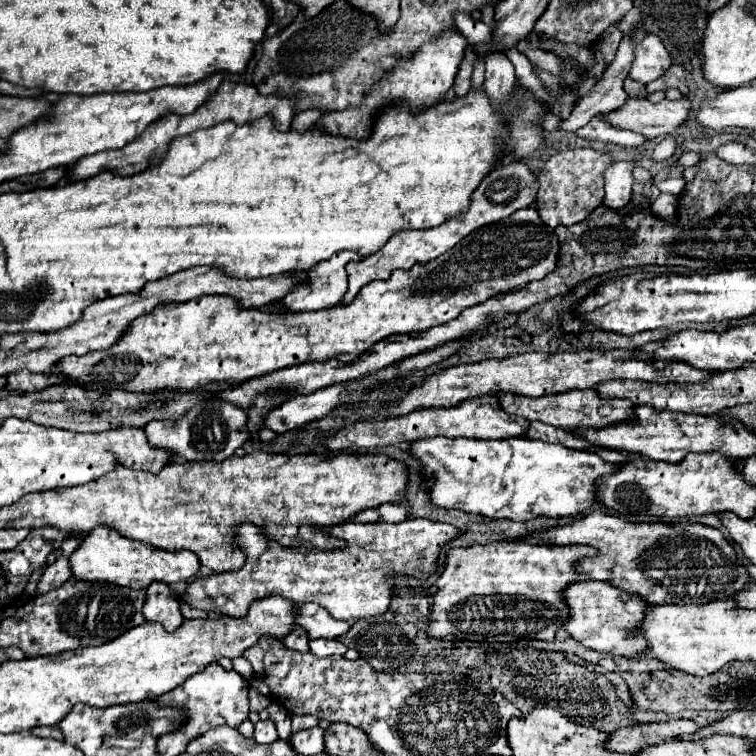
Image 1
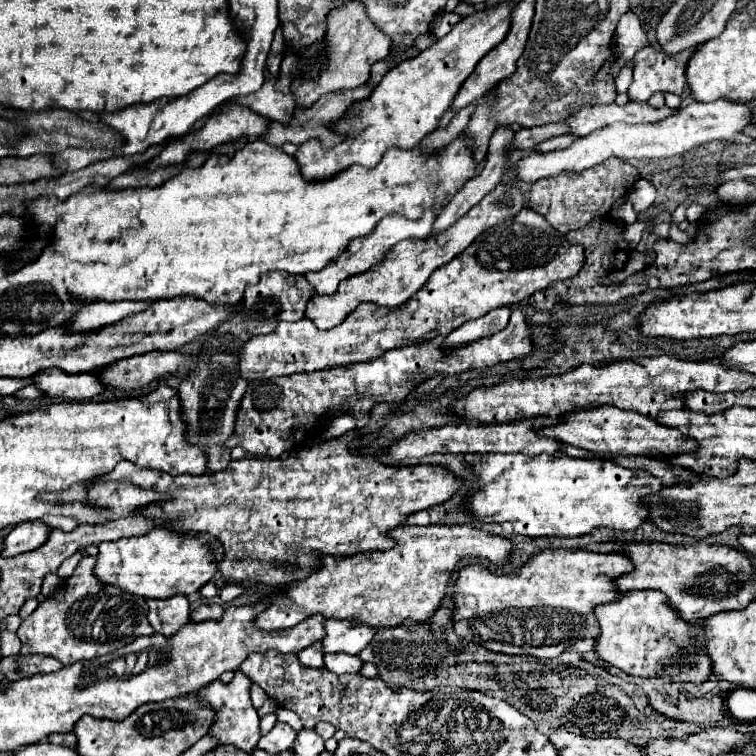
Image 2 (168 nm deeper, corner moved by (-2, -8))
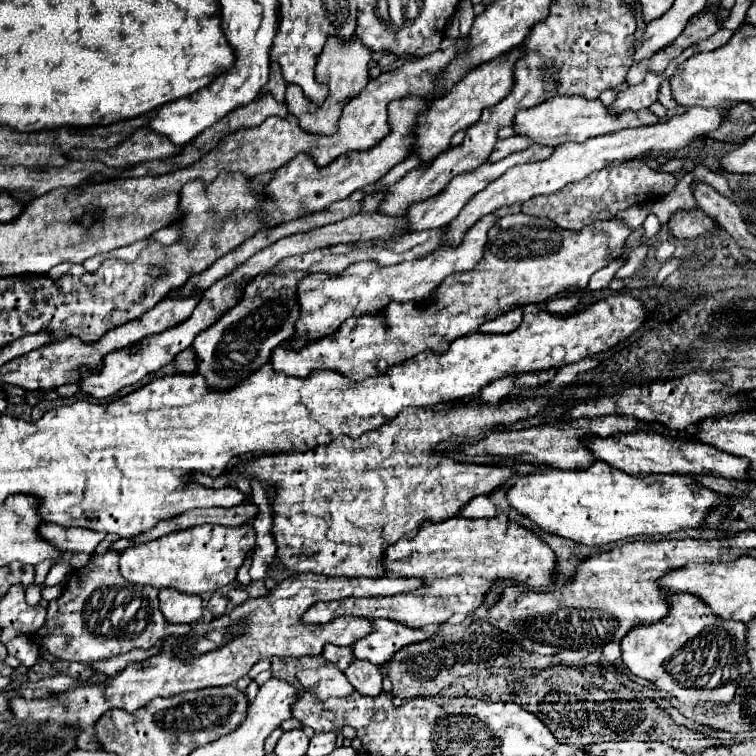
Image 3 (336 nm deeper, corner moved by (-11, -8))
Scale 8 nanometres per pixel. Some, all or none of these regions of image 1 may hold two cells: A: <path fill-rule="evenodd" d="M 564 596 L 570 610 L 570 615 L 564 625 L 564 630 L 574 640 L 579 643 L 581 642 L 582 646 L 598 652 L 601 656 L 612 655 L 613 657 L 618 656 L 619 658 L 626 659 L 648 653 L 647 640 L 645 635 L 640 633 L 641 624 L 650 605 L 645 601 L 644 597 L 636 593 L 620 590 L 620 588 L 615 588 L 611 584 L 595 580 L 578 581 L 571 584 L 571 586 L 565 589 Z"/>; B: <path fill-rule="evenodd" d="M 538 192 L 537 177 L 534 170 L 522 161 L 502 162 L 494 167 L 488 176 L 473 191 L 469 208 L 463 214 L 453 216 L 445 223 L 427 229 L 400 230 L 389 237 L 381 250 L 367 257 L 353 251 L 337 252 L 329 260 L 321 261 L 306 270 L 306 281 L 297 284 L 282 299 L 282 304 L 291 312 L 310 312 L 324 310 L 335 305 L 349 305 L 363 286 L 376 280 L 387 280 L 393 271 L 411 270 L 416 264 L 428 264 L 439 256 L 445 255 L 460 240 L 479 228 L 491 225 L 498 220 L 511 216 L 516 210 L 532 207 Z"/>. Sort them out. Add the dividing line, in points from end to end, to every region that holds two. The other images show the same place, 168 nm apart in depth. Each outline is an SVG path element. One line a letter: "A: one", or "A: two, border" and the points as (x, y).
A: one
B: two, border (364, 258), (359, 262), (349, 262), (345, 266), (348, 286), (340, 300), (340, 304)

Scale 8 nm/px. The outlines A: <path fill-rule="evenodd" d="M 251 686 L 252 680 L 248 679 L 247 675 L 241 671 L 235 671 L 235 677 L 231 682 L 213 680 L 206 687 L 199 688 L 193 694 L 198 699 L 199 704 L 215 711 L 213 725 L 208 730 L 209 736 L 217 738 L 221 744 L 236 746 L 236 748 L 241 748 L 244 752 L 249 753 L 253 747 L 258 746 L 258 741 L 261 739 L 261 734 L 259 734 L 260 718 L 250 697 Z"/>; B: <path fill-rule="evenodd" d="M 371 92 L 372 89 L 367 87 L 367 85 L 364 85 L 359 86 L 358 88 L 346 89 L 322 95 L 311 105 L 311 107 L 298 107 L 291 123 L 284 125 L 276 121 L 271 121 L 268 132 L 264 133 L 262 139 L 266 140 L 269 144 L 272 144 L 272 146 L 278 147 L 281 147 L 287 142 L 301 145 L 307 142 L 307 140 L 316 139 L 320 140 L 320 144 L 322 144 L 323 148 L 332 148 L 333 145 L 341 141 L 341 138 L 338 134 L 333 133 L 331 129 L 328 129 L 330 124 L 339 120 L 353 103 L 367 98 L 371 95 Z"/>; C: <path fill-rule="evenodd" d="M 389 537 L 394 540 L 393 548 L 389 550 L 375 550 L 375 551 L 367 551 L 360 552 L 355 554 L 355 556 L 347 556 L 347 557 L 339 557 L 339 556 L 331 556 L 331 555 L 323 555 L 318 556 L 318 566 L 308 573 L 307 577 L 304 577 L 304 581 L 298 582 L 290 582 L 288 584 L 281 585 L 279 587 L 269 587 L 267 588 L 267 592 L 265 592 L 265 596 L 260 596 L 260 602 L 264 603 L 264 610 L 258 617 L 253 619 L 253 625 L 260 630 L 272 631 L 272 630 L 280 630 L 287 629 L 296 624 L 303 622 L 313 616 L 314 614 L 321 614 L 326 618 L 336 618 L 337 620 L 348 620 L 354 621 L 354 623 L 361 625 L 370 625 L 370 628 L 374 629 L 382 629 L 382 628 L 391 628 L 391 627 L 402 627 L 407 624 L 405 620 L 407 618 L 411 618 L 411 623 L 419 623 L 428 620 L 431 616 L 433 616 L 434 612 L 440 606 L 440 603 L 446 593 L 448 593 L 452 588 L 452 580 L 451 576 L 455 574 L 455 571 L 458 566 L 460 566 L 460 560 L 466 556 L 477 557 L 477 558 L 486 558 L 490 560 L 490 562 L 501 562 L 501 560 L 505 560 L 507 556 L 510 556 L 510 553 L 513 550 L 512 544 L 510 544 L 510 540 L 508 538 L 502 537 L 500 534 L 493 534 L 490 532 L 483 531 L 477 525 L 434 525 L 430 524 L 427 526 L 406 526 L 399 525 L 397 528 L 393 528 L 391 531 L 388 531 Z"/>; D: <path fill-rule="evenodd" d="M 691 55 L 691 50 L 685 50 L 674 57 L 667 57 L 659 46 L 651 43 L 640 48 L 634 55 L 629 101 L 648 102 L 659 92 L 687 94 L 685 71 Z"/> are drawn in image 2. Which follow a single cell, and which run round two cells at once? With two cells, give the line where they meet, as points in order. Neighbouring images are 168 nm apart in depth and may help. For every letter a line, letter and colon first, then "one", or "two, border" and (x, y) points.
A: one
B: one
C: one
D: one

